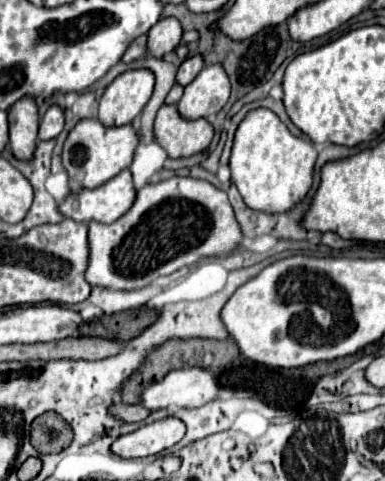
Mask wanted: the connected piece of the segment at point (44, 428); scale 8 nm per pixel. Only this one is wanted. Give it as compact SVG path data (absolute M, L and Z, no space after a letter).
M47 411L31 423L29 441L41 455L59 453L73 441L73 431L57 413Z

